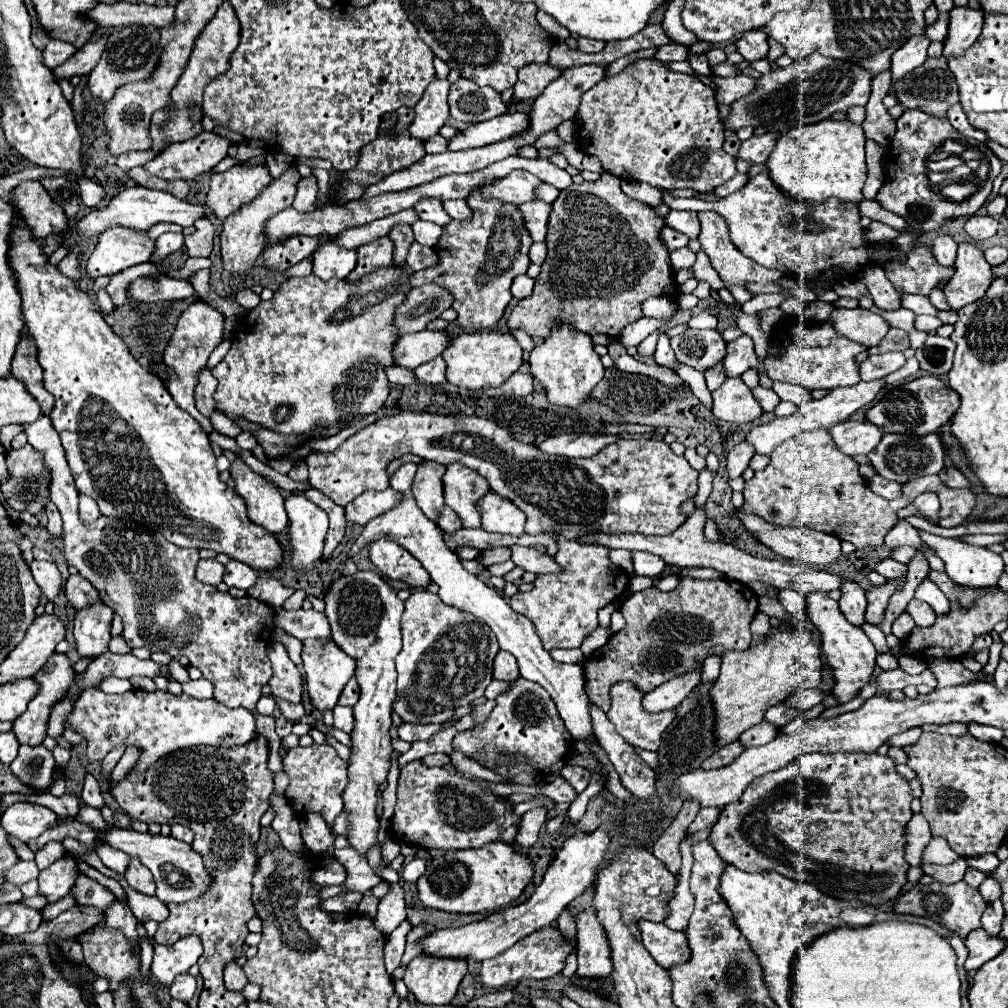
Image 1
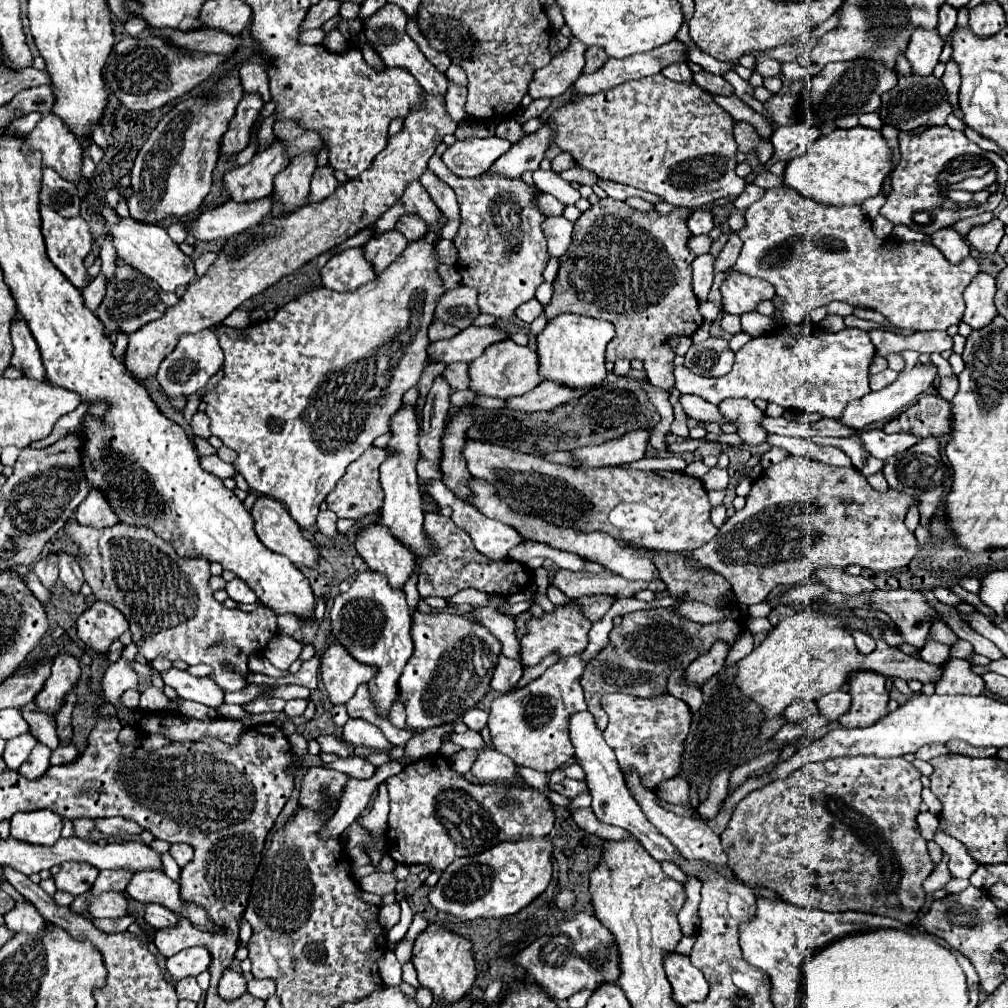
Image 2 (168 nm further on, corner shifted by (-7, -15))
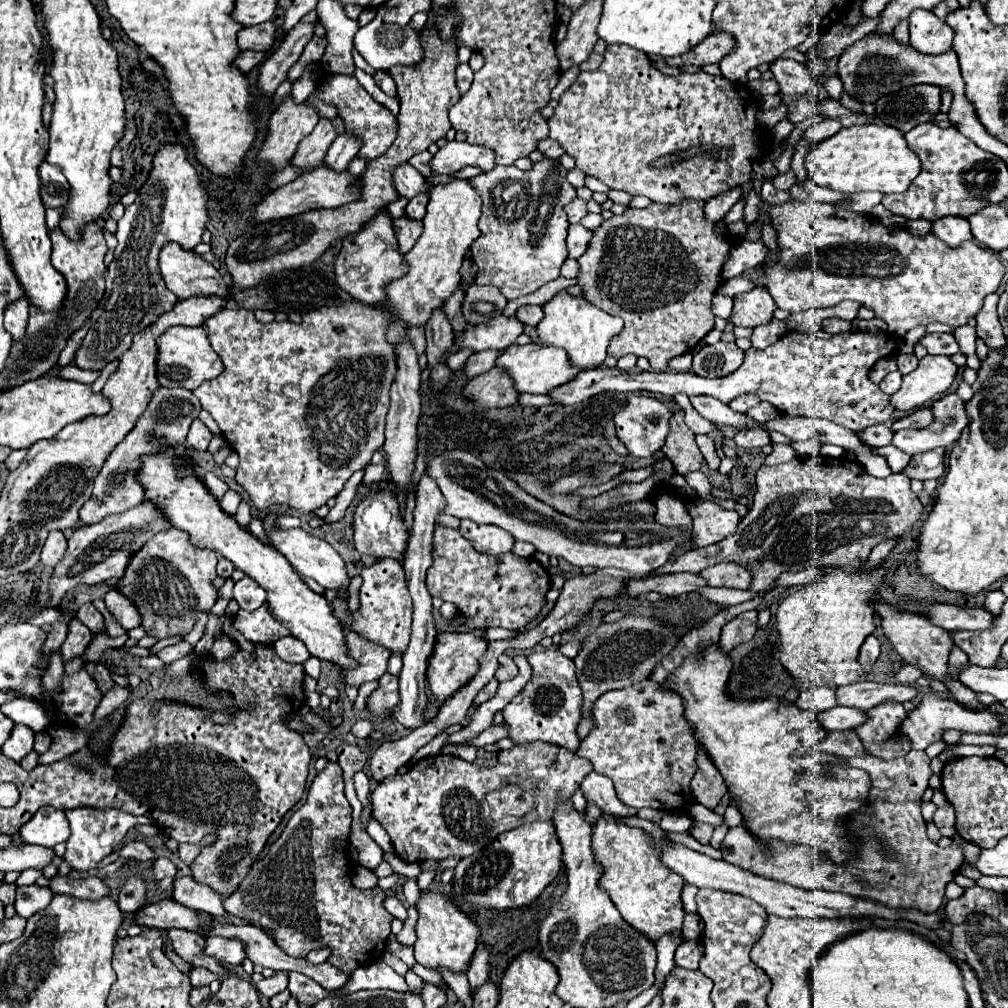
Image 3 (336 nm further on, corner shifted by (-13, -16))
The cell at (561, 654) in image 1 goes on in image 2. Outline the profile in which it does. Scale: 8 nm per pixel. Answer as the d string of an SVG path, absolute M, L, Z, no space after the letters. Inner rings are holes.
M568 657L558 659L546 673L518 691L500 695L492 701L488 729L496 751L508 755L518 765L552 773L556 767L572 759L572 743L568 739L568 715L572 711L584 711L584 695L580 679L584 673L582 659Z

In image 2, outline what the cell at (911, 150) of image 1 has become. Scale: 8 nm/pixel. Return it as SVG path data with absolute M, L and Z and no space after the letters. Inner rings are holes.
M942 125L942 127L928 127L926 131L920 131L920 133L902 131L898 139L900 139L902 159L900 159L898 167L892 171L892 193L886 197L886 205L880 209L880 215L886 217L888 221L892 221L894 225L906 225L912 231L920 231L926 237L930 237L936 231L954 225L958 219L994 211L1000 205L1000 201L1004 197L1004 185L996 187L996 191L990 195L990 199L978 207L966 207L966 209L958 207L958 211L954 211L954 209L948 209L942 205L942 193L940 193L940 185L938 185L940 171L946 167L948 161L962 157L962 155L976 155L980 151L980 147L976 143L972 143L964 133L952 131L948 125Z

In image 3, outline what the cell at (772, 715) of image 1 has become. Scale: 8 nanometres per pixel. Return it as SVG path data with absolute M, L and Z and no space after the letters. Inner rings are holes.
M812 686L808 690L802 690L796 700L798 708L804 710L828 710L836 706L836 690L830 686Z

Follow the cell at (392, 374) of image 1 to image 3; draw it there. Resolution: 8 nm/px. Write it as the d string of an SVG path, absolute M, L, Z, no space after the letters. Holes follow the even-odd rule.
M521 393L518 397L518 403L524 406L541 407L542 405L552 404L553 401L547 395Z

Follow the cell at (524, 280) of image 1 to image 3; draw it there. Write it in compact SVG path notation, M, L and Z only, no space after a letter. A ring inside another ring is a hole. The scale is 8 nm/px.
M520 306L516 310L516 318L528 326L536 326L542 320L542 308L540 306Z

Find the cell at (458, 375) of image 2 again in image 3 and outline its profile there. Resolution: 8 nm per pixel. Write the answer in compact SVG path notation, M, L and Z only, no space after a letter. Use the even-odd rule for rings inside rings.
M480 350L480 352L472 354L466 362L466 376L474 378L474 376L490 370L496 364L498 356L502 356L502 352L504 350Z

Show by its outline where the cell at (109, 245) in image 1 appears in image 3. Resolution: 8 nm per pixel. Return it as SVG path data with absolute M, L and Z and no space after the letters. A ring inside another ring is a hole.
M174 242L166 244L160 252L160 272L166 280L166 288L180 300L194 296L218 296L228 302L232 298L222 276L210 262L202 260L194 252L182 250Z

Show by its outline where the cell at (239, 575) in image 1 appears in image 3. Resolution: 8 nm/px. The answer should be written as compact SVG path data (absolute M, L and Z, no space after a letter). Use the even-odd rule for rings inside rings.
M244 576L240 582L234 584L234 600L238 602L240 610L254 612L266 602L266 590L258 586L258 582L250 576Z

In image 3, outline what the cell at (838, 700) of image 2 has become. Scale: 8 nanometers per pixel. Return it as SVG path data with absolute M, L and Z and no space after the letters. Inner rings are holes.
M860 680L848 686L840 686L836 692L838 704L850 706L850 708L862 708L862 710L870 710L888 700L902 704L906 700L914 700L916 696L918 696L916 686L882 684L882 682L872 682L872 680Z

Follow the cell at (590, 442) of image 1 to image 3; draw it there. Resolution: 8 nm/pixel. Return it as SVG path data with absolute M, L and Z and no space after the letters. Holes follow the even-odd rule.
M630 394L626 402L622 404L618 416L618 436L624 442L624 446L630 450L632 456L654 456L662 446L668 436L668 422L672 416L672 408L668 402L652 398L652 396L640 396L640 394Z

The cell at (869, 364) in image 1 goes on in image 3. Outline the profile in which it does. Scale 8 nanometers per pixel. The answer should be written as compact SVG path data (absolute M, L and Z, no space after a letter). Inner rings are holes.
M896 370L896 372L890 372L882 382L880 382L880 388L886 392L886 394L894 394L900 390L900 384L902 384L902 374Z

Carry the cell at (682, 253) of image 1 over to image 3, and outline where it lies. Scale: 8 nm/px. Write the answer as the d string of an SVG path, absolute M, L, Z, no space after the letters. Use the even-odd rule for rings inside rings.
M742 240L738 244L734 244L734 252L730 252L730 260L724 264L722 276L724 280L740 276L742 272L758 266L762 262L762 258L766 258L768 248L764 246L762 240L752 242L752 240Z

